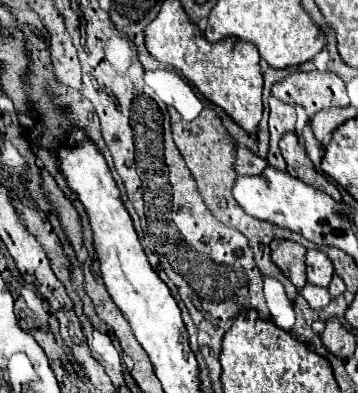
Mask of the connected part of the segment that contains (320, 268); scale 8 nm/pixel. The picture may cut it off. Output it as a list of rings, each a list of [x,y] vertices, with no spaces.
[[[321,250],[307,252],[307,282],[317,286],[329,286],[333,276],[333,264]]]

